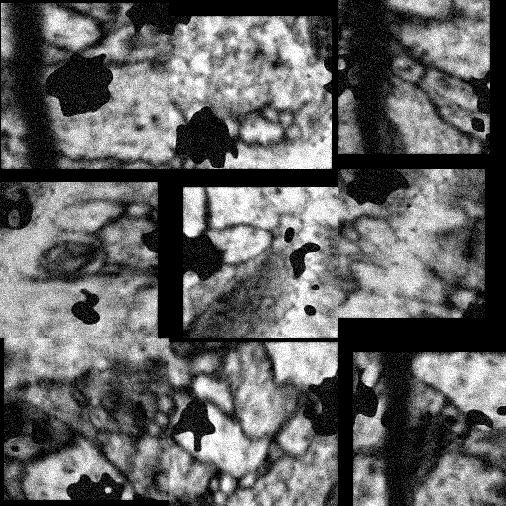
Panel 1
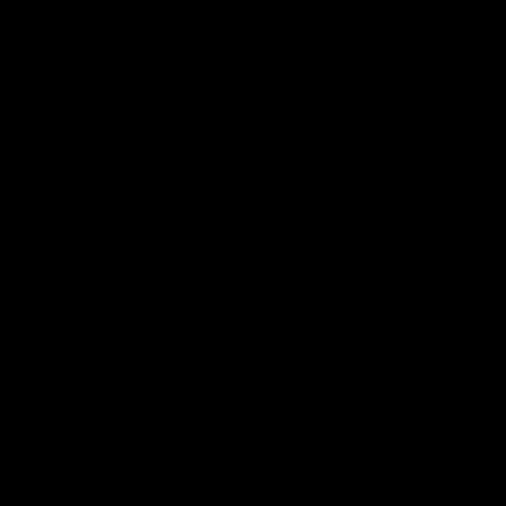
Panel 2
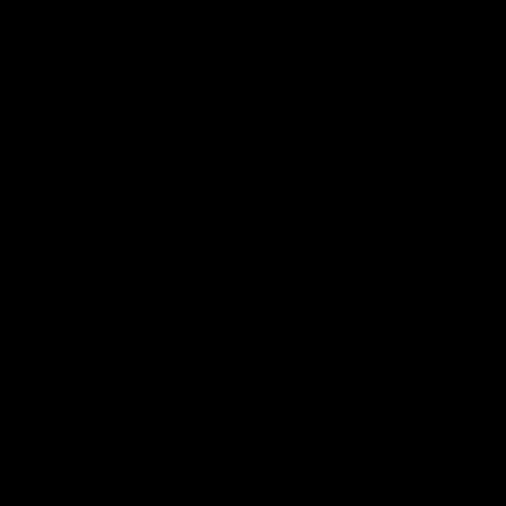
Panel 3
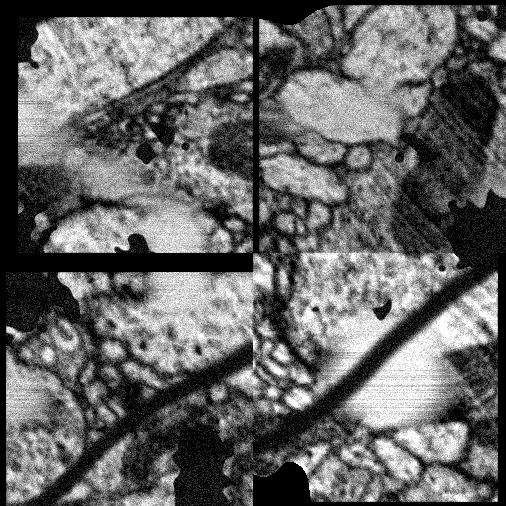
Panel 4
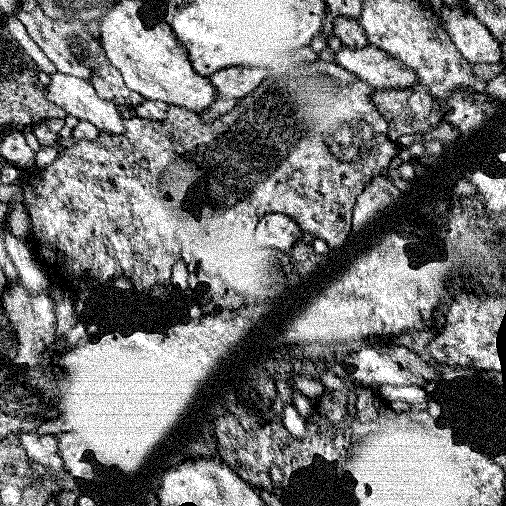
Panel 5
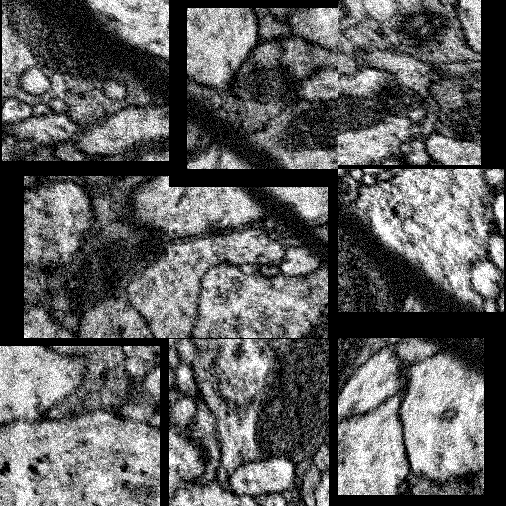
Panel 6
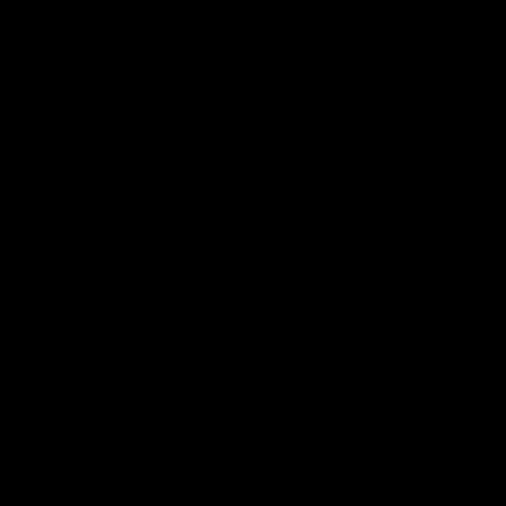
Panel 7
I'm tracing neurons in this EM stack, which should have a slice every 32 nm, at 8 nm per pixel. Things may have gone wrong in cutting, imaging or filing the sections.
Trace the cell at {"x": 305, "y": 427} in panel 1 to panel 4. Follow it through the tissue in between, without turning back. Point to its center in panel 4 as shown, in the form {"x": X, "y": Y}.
{"x": 359, "y": 159}

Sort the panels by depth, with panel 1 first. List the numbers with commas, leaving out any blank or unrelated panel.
1, 6, 5, 4

